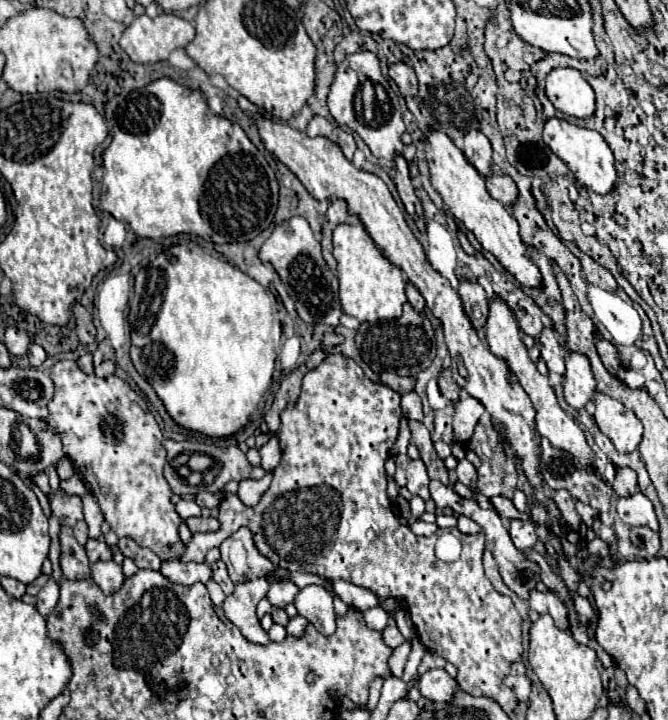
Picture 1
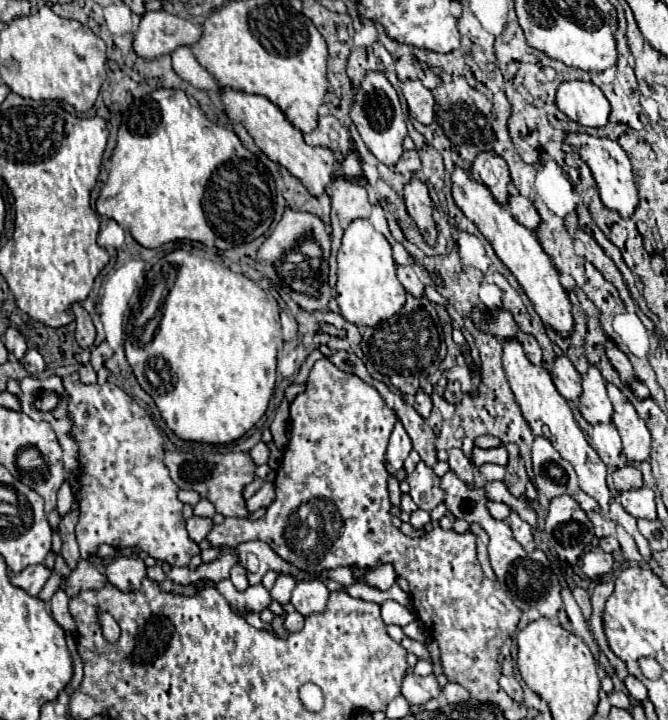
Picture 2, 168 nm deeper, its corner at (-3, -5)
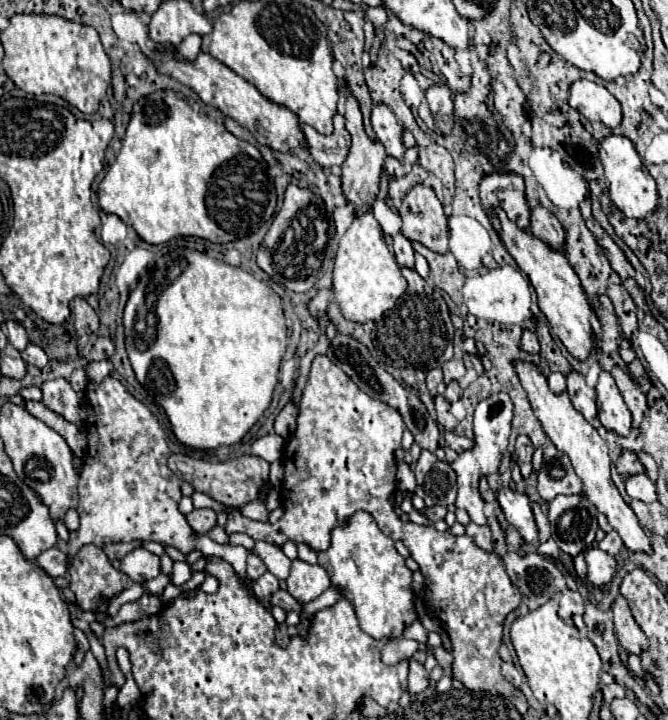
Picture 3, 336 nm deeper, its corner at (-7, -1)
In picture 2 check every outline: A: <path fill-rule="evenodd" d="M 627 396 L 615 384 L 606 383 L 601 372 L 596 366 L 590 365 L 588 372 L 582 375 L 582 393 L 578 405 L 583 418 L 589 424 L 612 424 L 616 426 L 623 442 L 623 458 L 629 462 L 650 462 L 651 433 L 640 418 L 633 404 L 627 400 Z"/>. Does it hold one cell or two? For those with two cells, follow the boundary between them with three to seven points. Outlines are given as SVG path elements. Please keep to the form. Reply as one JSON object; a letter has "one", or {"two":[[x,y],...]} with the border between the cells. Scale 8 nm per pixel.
{"A":{"two":[[606,383],[605,389],[613,410],[612,422]]}}

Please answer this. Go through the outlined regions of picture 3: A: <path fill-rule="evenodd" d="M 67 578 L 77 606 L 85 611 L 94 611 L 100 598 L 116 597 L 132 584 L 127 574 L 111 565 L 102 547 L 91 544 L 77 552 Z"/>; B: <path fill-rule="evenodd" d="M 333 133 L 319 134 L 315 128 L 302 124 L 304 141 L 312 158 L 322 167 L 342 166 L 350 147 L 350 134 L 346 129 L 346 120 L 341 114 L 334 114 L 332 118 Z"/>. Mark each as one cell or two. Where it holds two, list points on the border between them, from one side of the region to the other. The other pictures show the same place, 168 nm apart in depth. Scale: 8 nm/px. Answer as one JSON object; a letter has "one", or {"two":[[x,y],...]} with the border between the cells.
{"A":"one","B":"one"}

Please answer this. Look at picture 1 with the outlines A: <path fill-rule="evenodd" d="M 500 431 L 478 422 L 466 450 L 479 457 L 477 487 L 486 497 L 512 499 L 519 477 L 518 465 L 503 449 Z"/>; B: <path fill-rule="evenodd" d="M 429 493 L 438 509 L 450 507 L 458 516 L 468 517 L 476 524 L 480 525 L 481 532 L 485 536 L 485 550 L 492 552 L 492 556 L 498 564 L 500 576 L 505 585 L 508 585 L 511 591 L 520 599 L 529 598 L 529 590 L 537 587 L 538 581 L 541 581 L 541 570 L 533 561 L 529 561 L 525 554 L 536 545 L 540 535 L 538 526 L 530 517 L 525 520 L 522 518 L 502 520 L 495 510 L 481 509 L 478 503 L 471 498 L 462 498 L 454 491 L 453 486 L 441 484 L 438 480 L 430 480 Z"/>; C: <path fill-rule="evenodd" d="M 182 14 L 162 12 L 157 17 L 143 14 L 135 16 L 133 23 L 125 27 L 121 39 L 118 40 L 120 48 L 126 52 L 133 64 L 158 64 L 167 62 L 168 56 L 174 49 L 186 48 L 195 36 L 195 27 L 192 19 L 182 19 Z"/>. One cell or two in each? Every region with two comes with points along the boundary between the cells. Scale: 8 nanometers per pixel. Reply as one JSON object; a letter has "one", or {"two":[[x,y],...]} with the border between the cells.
{"A":"one","B":{"two":[[507,522],[511,542],[525,553]]},"C":"one"}

